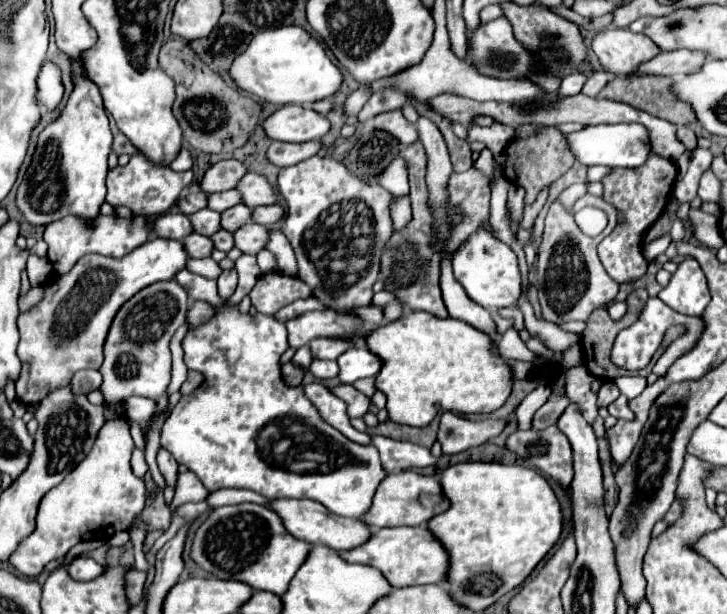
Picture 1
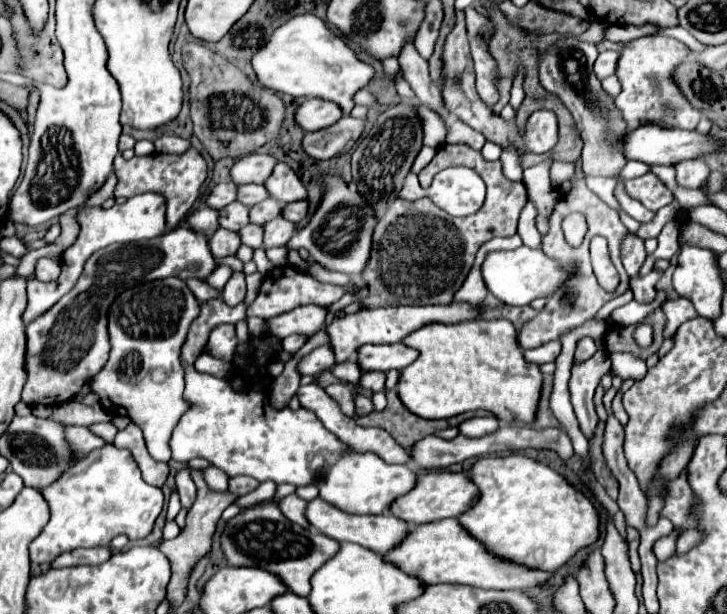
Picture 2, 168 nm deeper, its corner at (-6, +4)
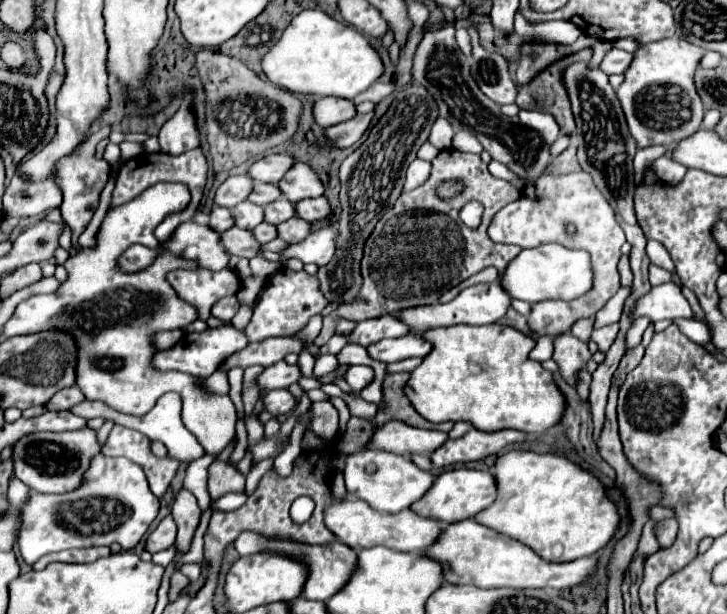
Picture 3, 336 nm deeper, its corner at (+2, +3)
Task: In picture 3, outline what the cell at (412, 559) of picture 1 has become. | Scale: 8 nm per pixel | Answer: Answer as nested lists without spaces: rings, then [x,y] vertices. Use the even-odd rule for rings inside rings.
[[[475,519],[459,521],[453,525],[447,525],[439,541],[433,543],[427,549],[427,555],[437,559],[445,567],[445,575],[449,583],[455,585],[475,585],[483,589],[493,587],[547,587],[547,589],[571,589],[579,583],[585,583],[597,567],[599,557],[581,557],[571,563],[553,563],[543,561],[539,555],[531,553],[531,549],[517,539],[511,539],[507,535],[501,535],[489,527],[483,527]]]

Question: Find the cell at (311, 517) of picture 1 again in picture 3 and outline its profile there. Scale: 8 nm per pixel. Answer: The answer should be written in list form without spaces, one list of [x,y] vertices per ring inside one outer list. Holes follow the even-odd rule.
[[[359,499],[333,501],[325,509],[325,525],[331,529],[331,533],[335,533],[335,537],[339,541],[343,541],[345,545],[349,545],[355,551],[383,545],[389,549],[413,551],[413,553],[429,549],[439,539],[439,533],[443,529],[441,521],[421,517],[411,509],[403,509],[401,513],[379,513],[379,511],[371,509],[365,501],[359,501]]]

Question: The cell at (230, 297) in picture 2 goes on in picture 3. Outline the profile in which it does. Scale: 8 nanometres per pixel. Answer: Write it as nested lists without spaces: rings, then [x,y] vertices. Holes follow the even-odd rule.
[[[235,295],[233,297],[223,297],[221,301],[217,301],[213,305],[211,315],[217,317],[217,319],[221,319],[223,323],[229,323],[233,319],[233,315],[237,313],[237,309],[239,309],[239,301],[237,301]]]

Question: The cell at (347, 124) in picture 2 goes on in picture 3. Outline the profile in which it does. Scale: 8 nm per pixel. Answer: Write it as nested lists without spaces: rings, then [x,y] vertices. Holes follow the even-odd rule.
[[[365,113],[365,115],[355,115],[351,121],[345,121],[345,123],[339,123],[339,125],[333,125],[325,131],[327,139],[337,145],[337,147],[351,147],[353,143],[357,143],[363,133],[369,129],[369,123],[373,119],[375,113]]]

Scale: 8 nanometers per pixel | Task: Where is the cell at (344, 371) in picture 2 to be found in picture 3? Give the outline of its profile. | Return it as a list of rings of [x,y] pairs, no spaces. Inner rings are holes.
[[[365,365],[351,367],[351,369],[347,371],[345,381],[353,387],[355,393],[359,393],[363,387],[367,387],[367,385],[373,381],[373,369],[371,369],[371,367],[365,367]]]

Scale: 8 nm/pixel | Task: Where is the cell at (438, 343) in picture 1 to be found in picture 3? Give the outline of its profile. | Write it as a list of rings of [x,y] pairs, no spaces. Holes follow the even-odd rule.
[[[503,323],[491,325],[451,325],[429,329],[423,333],[427,341],[433,343],[433,351],[423,359],[423,363],[411,373],[405,393],[413,403],[415,411],[431,423],[443,421],[469,421],[479,431],[501,431],[517,429],[523,433],[543,433],[563,419],[567,399],[557,387],[553,373],[545,371],[539,361],[529,359],[535,339],[507,327]]]

